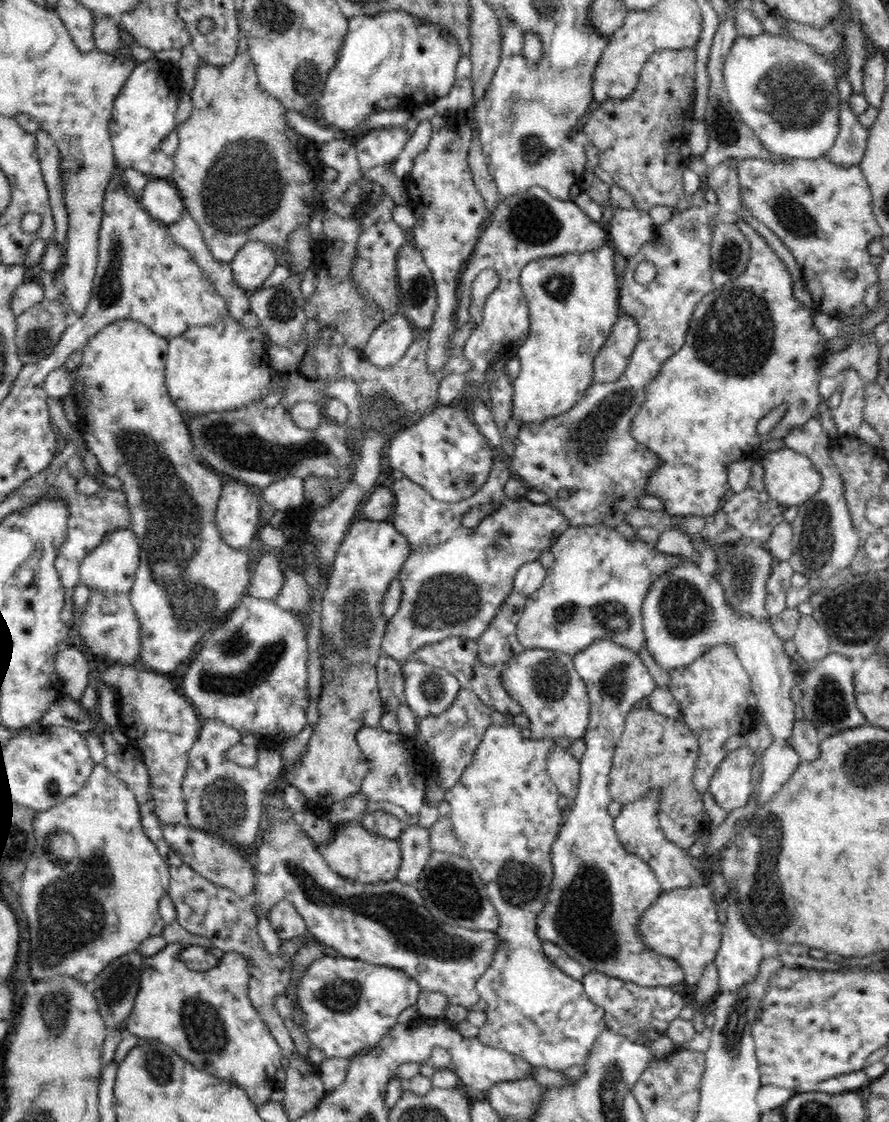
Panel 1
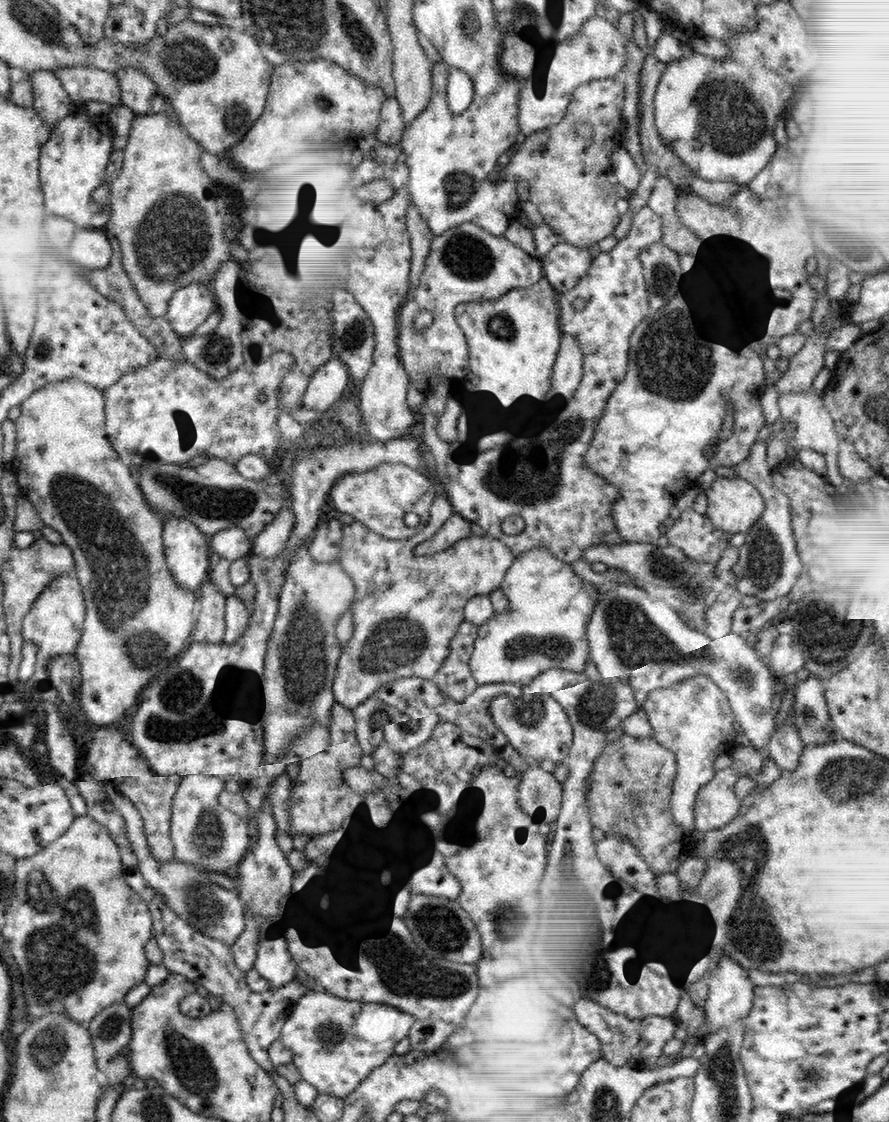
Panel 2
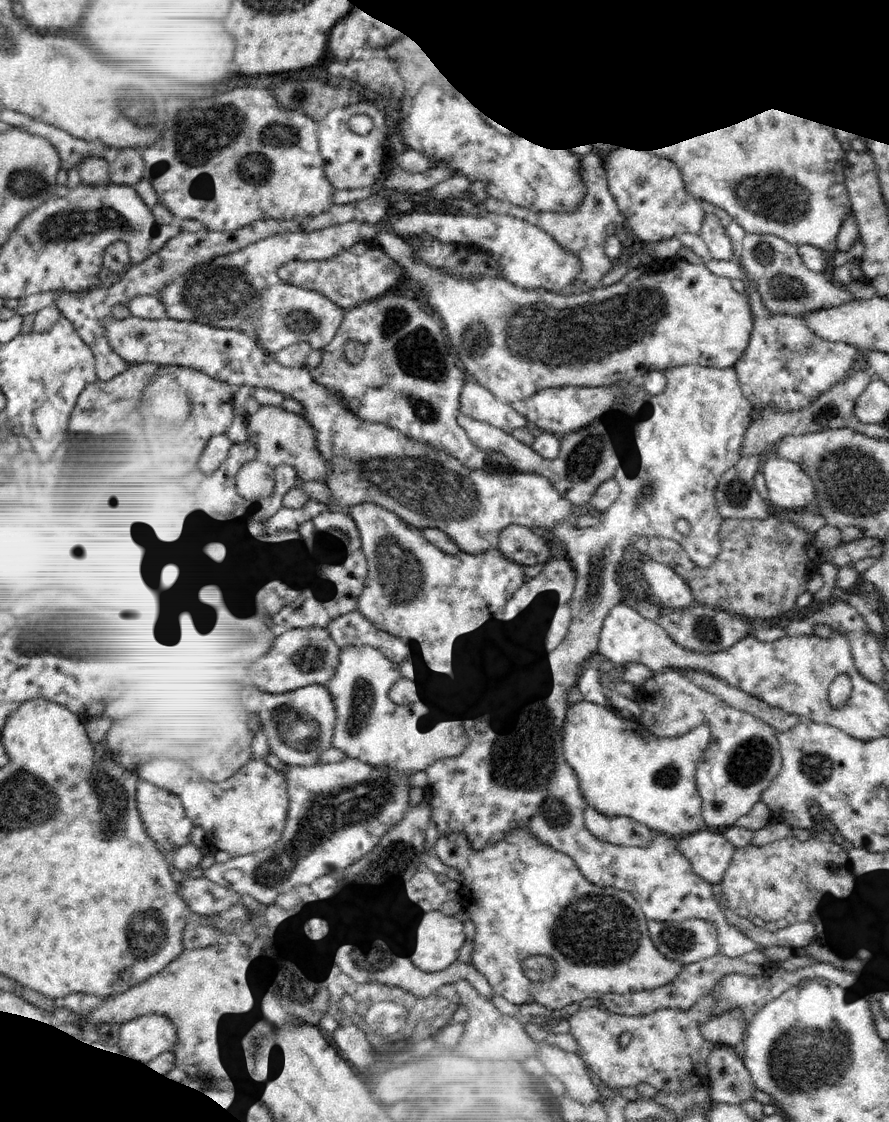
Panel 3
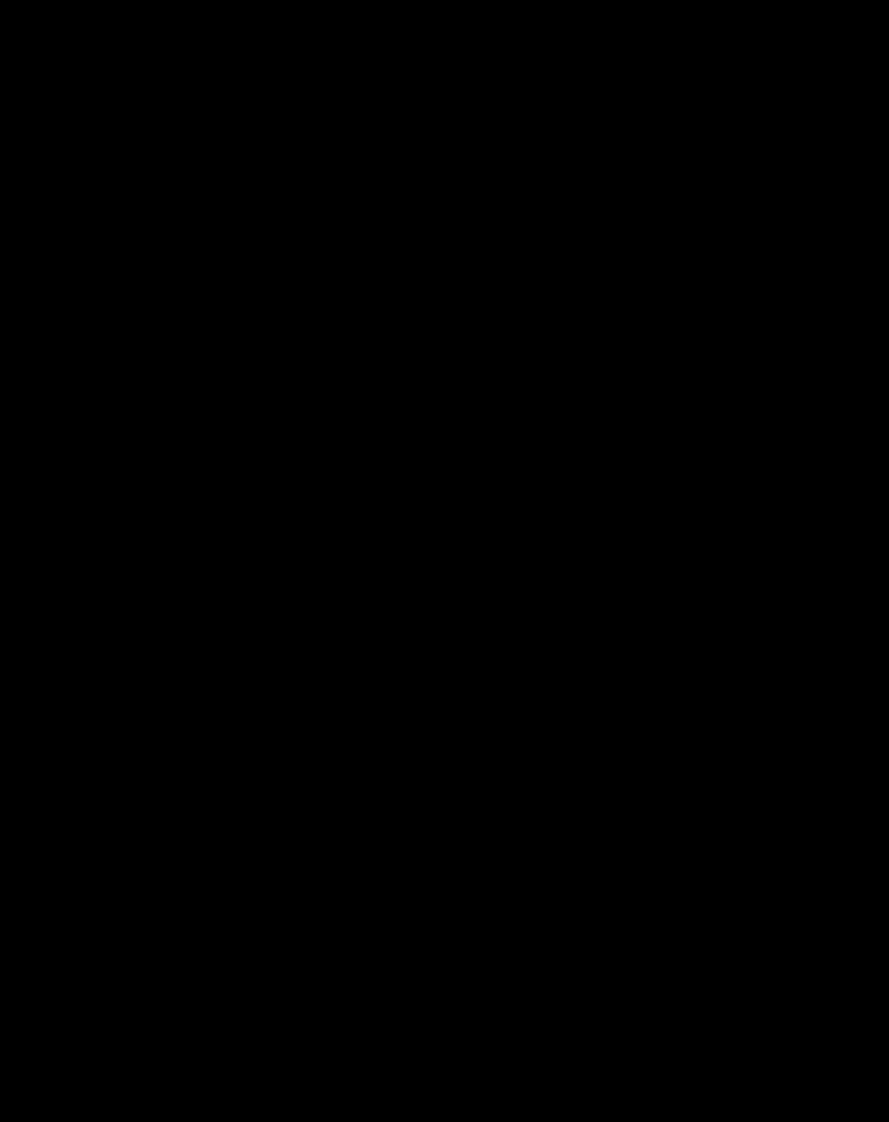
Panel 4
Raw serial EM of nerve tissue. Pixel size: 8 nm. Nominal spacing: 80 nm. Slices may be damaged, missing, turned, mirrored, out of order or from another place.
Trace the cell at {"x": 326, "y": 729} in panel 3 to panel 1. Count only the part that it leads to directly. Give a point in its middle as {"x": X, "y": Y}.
{"x": 599, "y": 891}

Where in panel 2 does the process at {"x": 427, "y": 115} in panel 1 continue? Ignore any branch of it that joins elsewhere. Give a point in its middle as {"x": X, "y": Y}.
{"x": 390, "y": 129}

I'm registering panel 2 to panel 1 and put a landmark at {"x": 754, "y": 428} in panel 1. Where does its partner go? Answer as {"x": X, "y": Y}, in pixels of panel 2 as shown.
{"x": 694, "y": 455}

